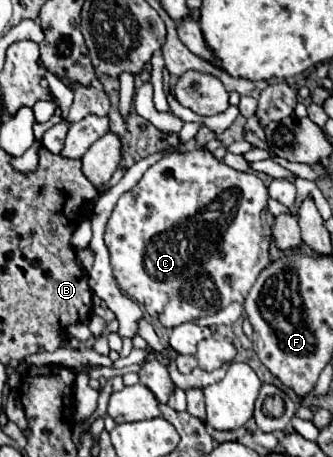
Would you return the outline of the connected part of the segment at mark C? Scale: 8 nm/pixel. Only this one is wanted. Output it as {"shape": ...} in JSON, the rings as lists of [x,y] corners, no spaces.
{"shape":[[[207,149],[203,151],[189,151],[189,153],[173,153],[163,157],[161,161],[157,161],[155,165],[151,165],[145,175],[137,181],[137,185],[123,193],[113,209],[113,215],[109,219],[107,231],[105,231],[105,245],[109,249],[111,255],[111,267],[113,267],[113,275],[119,283],[119,287],[137,303],[141,303],[145,307],[145,311],[151,317],[157,317],[159,323],[163,327],[177,327],[181,323],[193,321],[197,317],[205,317],[205,315],[213,315],[219,309],[227,307],[233,301],[243,303],[249,289],[253,287],[253,283],[257,281],[259,273],[267,267],[267,255],[269,255],[269,225],[273,225],[273,215],[267,211],[267,189],[263,185],[263,181],[259,177],[255,177],[253,173],[241,173],[235,171],[231,167],[227,167],[223,161],[215,159]]]}

